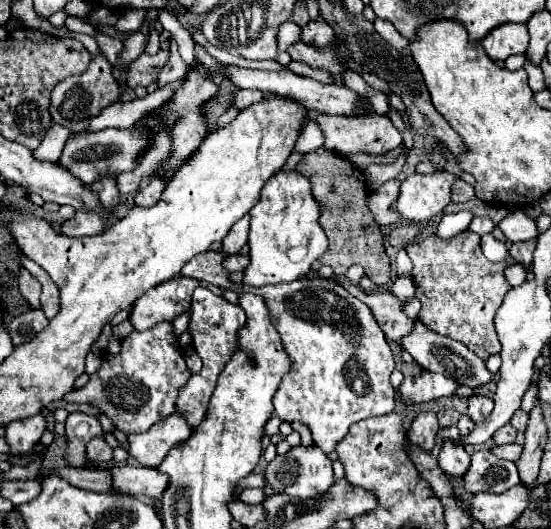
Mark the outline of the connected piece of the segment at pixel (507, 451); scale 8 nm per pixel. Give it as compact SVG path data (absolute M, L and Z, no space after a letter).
M510 443L510 445L502 445L502 447L492 447L490 449L496 457L502 457L502 459L510 459L510 461L516 461L522 453L522 447L518 443Z

